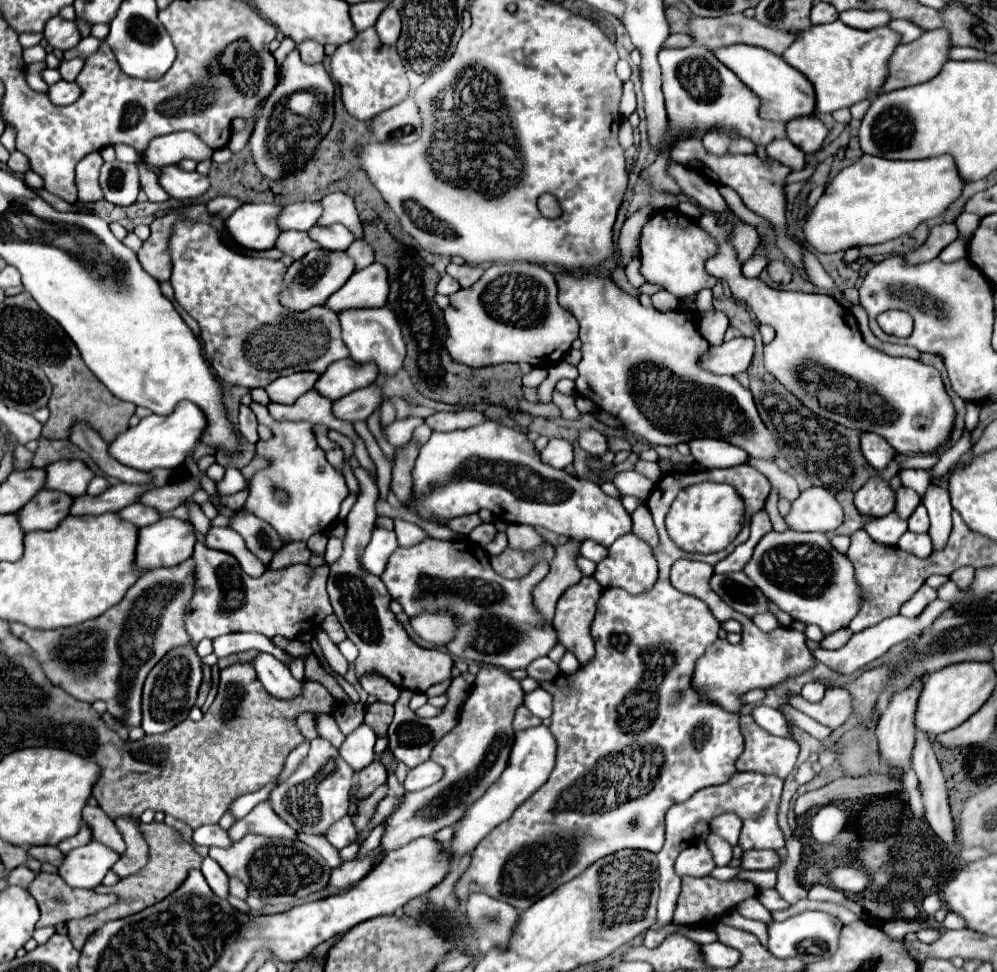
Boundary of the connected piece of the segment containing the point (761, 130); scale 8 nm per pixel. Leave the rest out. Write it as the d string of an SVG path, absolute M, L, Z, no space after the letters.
M706 46L662 48L658 54L662 66L662 92L670 118L670 134L706 134L712 128L722 132L736 130L756 144L770 144L774 138L786 138L784 122L770 122L758 116L760 100L752 94L732 70L728 70Z

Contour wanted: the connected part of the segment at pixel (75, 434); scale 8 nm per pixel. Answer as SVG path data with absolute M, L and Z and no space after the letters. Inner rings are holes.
M74 422L72 430L70 430L70 442L74 446L78 446L80 450L88 452L90 458L100 466L100 470L106 476L118 478L118 480L128 482L128 484L150 482L150 474L134 470L134 468L128 468L128 466L116 462L108 454L108 442L104 442L104 438L100 438L100 434L88 422Z

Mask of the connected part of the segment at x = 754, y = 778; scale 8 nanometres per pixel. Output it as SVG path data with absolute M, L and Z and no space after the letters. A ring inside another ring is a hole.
M738 772L732 776L730 782L720 786L708 786L704 790L698 790L692 798L686 802L674 804L665 815L665 842L662 850L657 853L659 871L659 898L658 918L652 930L662 930L666 924L672 922L672 914L676 908L676 900L681 892L681 878L674 872L674 864L679 854L689 846L686 841L695 840L694 828L698 822L710 822L712 818L734 812L742 818L744 828L740 834L740 846L746 850L752 848L770 848L780 850L786 846L786 838L778 826L778 802L782 794L782 778L776 776L764 776L756 772Z

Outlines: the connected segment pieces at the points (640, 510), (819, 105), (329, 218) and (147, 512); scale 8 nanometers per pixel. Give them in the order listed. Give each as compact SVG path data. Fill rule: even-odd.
M642 504L630 514L630 518L632 518L632 530L630 532L636 534L640 540L648 542L650 546L656 546L658 544L658 534L656 534L650 510Z
M840 20L818 24L804 30L796 42L784 52L784 60L800 70L816 90L816 112L834 112L876 96L888 78L888 62L900 46L900 36L888 26L872 30L856 30Z
M340 192L328 194L328 196L322 200L322 206L324 206L324 214L322 214L322 218L318 220L320 226L332 224L332 222L340 222L340 224L344 224L346 228L352 228L352 234L354 234L356 240L360 240L360 238L364 236L362 226L360 226L358 210L356 210L356 206L354 206L354 200L352 200L348 194L340 194Z
M136 502L136 504L132 504L132 506L126 506L126 508L120 510L118 514L120 514L120 518L124 518L124 520L136 524L138 528L150 526L150 524L154 524L154 522L160 520L160 512L156 512L156 510L150 508L150 506L144 506L144 504L140 504L140 502Z

